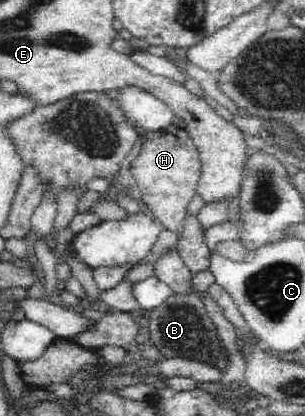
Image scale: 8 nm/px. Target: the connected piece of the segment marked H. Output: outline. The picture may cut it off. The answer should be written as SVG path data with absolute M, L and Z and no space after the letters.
M172 125L168 129L147 132L143 137L138 157L132 160L130 173L139 187L139 197L154 213L156 220L178 237L185 228L185 213L201 178L201 161L197 147L189 134L182 128Z

